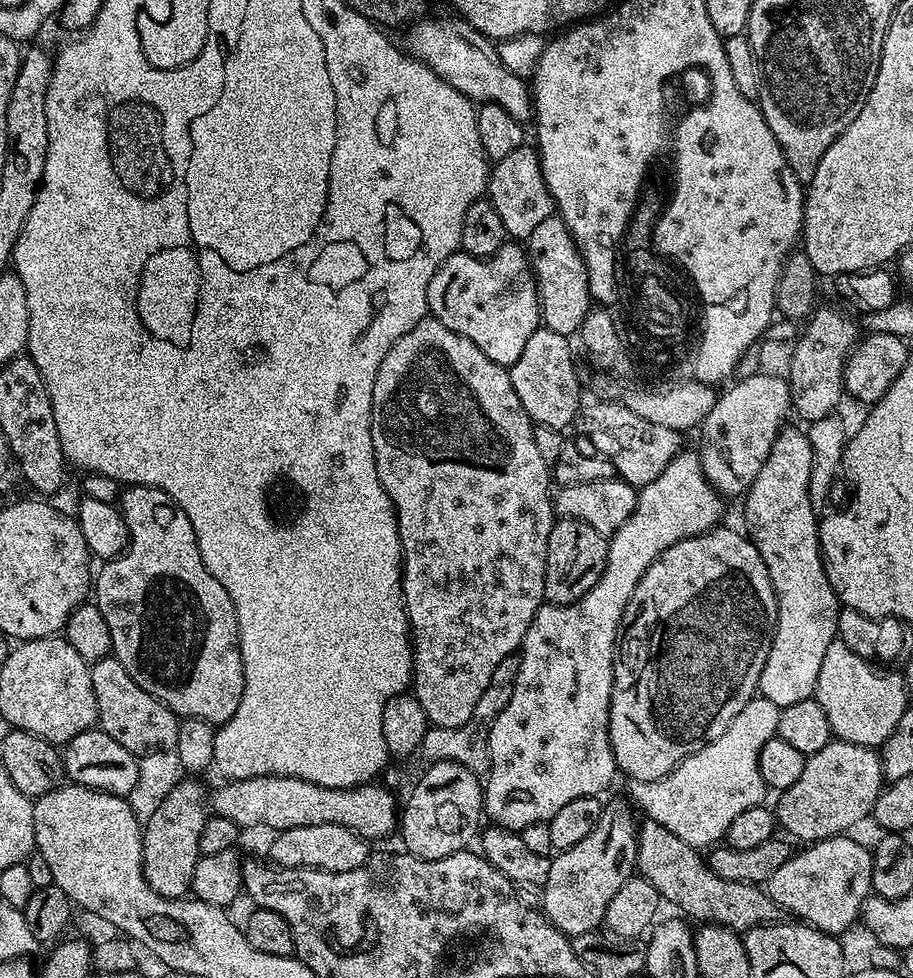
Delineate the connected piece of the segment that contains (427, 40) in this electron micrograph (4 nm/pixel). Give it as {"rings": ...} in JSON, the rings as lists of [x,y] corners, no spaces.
{"rings":[[[421,18],[407,29],[406,48],[416,59],[421,60],[438,78],[450,82],[456,90],[473,102],[487,102],[502,106],[515,120],[528,122],[533,119],[532,93],[529,85],[516,72],[504,65],[495,43],[483,36],[467,20],[427,20]]]}

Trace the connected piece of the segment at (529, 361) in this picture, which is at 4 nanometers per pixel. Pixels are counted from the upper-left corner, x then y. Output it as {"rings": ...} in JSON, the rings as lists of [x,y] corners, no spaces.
{"rings":[[[539,327],[526,342],[518,362],[510,366],[510,382],[514,382],[514,394],[522,402],[522,410],[531,418],[533,425],[541,424],[561,430],[575,421],[576,413],[582,407],[580,380],[576,377],[576,364],[572,361],[569,337],[546,327]]]}

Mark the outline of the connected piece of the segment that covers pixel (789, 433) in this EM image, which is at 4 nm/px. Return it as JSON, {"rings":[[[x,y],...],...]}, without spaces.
{"rings":[[[784,426],[777,434],[776,441],[770,446],[769,456],[762,462],[762,468],[758,470],[757,477],[747,488],[744,501],[744,524],[746,535],[751,540],[752,545],[758,550],[758,554],[762,554],[762,562],[766,562],[766,570],[770,574],[770,582],[774,586],[774,594],[776,595],[776,629],[772,635],[772,645],[770,646],[770,654],[766,658],[766,666],[762,666],[762,674],[760,675],[759,695],[770,698],[770,702],[774,702],[780,709],[786,706],[794,706],[794,702],[802,702],[815,697],[816,683],[818,682],[818,670],[822,666],[822,657],[826,654],[826,646],[830,646],[830,642],[837,639],[836,627],[838,626],[838,614],[841,610],[841,603],[836,599],[834,590],[830,586],[830,582],[826,578],[826,570],[824,569],[824,559],[820,556],[820,529],[818,527],[818,510],[810,502],[810,470],[812,469],[812,447],[808,441],[807,435],[803,431],[800,432],[796,428]]]}

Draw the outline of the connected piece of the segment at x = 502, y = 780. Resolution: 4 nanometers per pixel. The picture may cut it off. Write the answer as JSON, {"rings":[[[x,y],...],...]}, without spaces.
{"rings":[[[682,450],[666,466],[666,470],[662,470],[662,474],[658,474],[658,478],[654,478],[654,482],[650,482],[646,487],[639,489],[636,505],[630,514],[630,518],[626,518],[626,522],[622,522],[620,529],[612,533],[608,541],[606,566],[602,570],[602,578],[598,578],[598,582],[594,582],[592,589],[586,594],[582,594],[582,598],[578,598],[573,604],[549,604],[545,602],[540,605],[540,608],[534,614],[534,622],[530,622],[530,630],[526,630],[524,640],[520,643],[518,649],[520,669],[516,675],[516,680],[512,683],[510,702],[506,702],[506,710],[502,710],[502,714],[498,714],[498,718],[494,718],[494,726],[490,730],[490,766],[486,773],[486,779],[483,781],[483,815],[488,820],[489,818],[492,819],[489,821],[495,827],[519,830],[531,824],[548,822],[552,816],[558,813],[558,810],[562,809],[562,806],[567,805],[576,798],[586,798],[587,796],[599,797],[601,795],[600,791],[615,776],[618,776],[616,759],[612,753],[610,734],[608,733],[608,711],[610,710],[610,694],[612,693],[612,661],[617,650],[618,633],[622,627],[624,607],[630,602],[630,598],[634,594],[634,586],[638,586],[642,574],[646,574],[648,567],[667,548],[674,546],[674,542],[682,542],[691,536],[710,532],[721,523],[720,515],[724,512],[723,503],[725,501],[722,499],[721,494],[715,488],[712,488],[710,482],[704,477],[697,453],[692,450],[690,452]]]}

